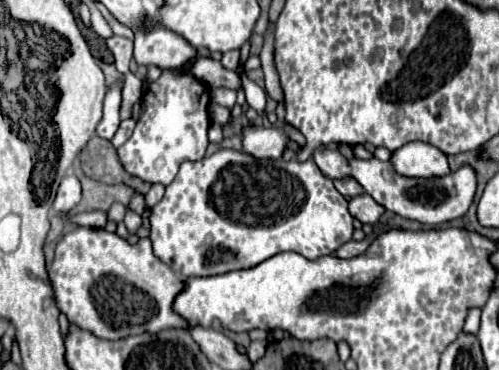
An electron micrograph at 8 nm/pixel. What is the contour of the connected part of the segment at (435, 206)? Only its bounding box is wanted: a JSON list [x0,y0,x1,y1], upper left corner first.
[313,147,477,225]

